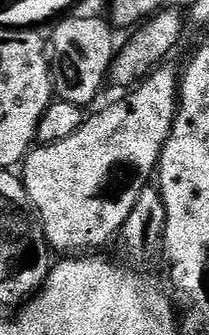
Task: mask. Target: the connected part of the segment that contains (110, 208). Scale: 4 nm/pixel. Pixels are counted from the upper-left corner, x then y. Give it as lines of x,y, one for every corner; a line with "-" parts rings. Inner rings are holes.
168,64
161,65
152,71
143,82
139,83
131,91
129,98
124,98
121,102
112,102
105,110
100,110
97,114
89,113
85,117
83,124
78,128
78,132
74,132
74,136
66,136
66,140
58,140
58,144
50,144
49,146
37,145
35,149
29,153
28,157
22,163
22,181
26,192
30,196
33,206
38,211
40,222
44,225
44,235
48,241
49,247
53,251
61,250
59,253
64,256
84,256
89,252
96,252
99,246
104,246
112,237
119,235
123,231
126,220
130,216
130,212
134,208
134,204
138,200
138,196
142,192
142,188
149,185
148,178
157,173
160,165
160,153
166,144
166,140
172,131
172,122
176,118
176,109
180,107
180,74
172,71

